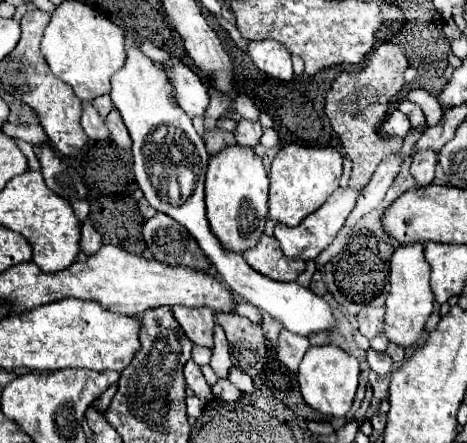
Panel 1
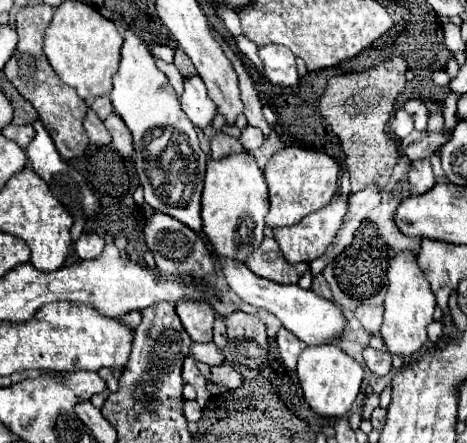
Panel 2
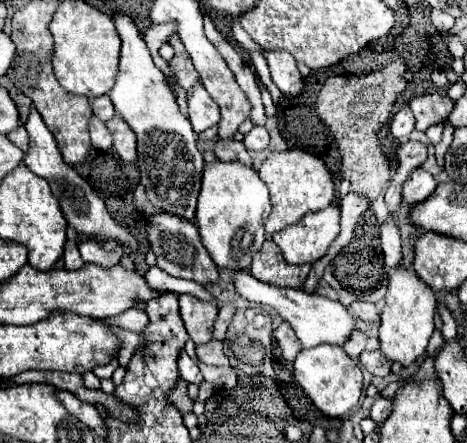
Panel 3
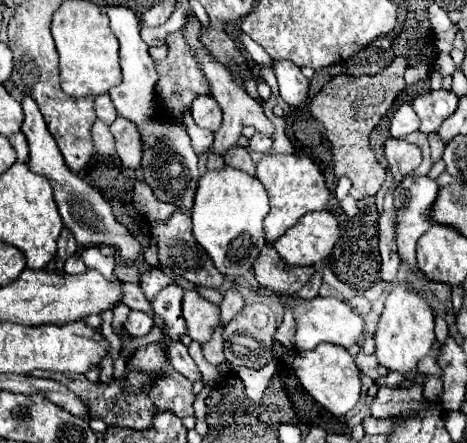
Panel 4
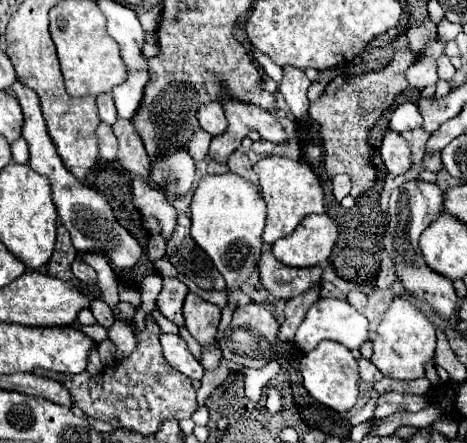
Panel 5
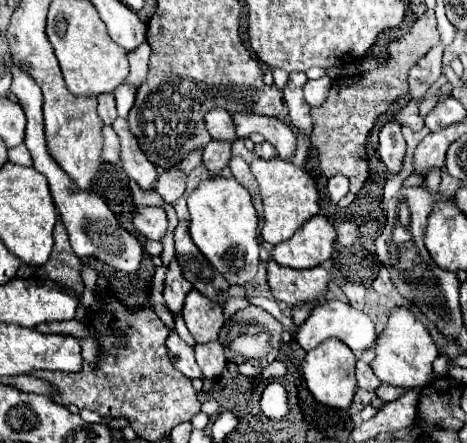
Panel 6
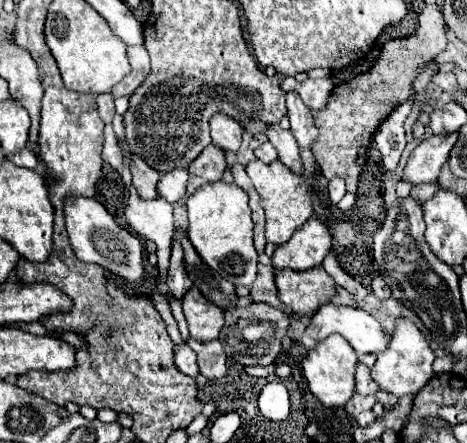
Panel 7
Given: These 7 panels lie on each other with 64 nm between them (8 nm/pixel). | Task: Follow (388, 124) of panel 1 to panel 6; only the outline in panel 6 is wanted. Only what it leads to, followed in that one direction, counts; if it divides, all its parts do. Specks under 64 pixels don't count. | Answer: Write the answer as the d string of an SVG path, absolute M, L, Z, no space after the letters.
M410 102L408 106L396 110L394 116L398 118L400 124L406 124L415 131L419 131L425 126L424 120L418 116L418 102Z

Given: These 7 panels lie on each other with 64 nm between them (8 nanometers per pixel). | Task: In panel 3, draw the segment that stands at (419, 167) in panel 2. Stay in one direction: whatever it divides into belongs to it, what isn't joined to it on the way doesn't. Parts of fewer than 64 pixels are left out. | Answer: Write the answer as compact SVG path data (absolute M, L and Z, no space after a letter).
M416 168L404 182L402 200L406 202L408 208L412 208L416 202L426 200L434 190L436 190L436 180L422 168Z

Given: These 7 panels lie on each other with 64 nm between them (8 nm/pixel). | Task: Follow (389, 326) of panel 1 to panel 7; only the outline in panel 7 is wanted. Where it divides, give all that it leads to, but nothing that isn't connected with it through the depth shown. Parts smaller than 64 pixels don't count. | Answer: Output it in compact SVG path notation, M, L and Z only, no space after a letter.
M398 320L396 332L392 334L388 348L378 354L378 360L372 368L372 380L378 384L380 390L384 390L396 398L416 396L420 392L420 388L424 388L428 384L428 380L434 376L432 362L434 362L434 354L430 350L428 342L424 340L422 332L410 320Z

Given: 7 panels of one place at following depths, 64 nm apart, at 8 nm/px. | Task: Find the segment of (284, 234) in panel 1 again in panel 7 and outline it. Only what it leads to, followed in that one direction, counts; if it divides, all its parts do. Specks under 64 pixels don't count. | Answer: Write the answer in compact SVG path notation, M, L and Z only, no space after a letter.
M310 216L288 242L280 244L272 256L272 266L276 270L308 270L320 266L326 252L332 248L332 236L326 224L320 224L316 216Z

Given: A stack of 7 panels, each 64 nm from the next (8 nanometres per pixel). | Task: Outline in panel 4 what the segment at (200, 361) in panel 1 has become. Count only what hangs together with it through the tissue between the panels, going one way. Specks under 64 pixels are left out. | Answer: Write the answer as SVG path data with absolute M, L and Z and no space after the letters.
M218 326L216 332L213 333L210 342L207 342L202 346L202 352L204 352L204 358L210 362L210 364L220 364L224 362L224 340L222 337L223 328Z

